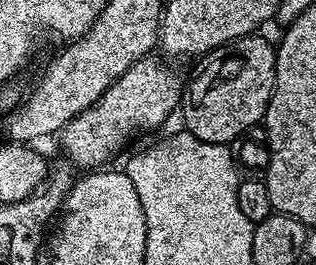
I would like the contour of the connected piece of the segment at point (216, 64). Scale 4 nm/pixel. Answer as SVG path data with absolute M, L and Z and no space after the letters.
M253 32L203 55L196 79L182 94L183 129L187 133L198 140L232 144L263 119L276 83L276 46L260 36Z

